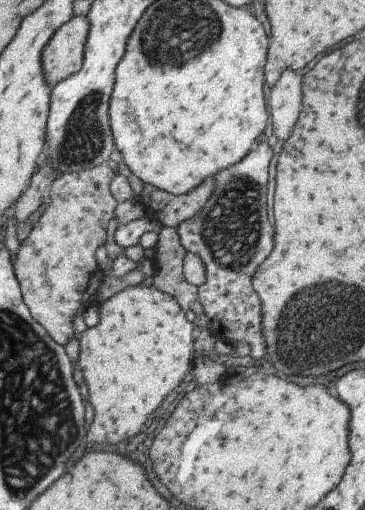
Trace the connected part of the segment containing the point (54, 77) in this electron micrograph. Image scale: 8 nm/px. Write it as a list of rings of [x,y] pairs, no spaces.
[[[87,16],[74,17],[66,25],[63,25],[44,50],[42,61],[49,86],[55,87],[67,77],[76,75],[84,65],[84,54],[87,49],[88,38],[92,26]]]

